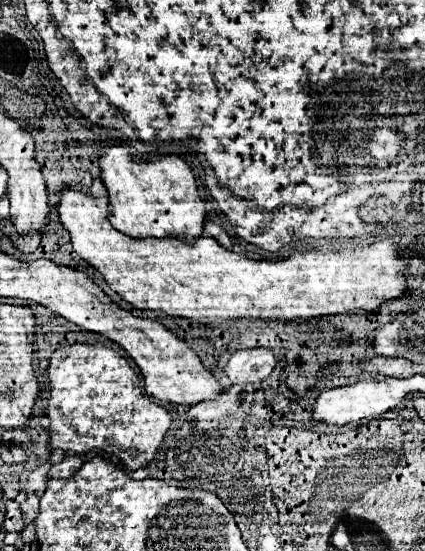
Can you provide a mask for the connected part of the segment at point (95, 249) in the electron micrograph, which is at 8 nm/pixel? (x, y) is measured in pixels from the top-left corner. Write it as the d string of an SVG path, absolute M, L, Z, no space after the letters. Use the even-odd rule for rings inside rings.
M75 189L61 191L59 221L71 235L71 245L75 253L95 267L105 281L135 309L165 311L167 315L187 317L201 323L213 323L219 319L283 319L283 321L305 321L313 317L339 315L355 309L377 311L383 301L399 299L407 291L405 283L405 261L401 257L401 247L395 241L379 241L367 247L345 249L339 253L319 253L303 251L295 253L285 261L253 261L245 255L223 249L211 237L199 237L195 243L187 245L181 239L131 239L121 231L113 229L107 219L109 197L93 197L79 193Z

